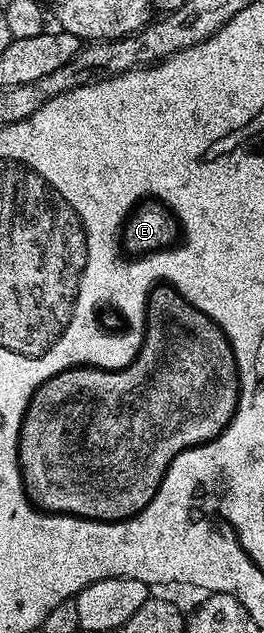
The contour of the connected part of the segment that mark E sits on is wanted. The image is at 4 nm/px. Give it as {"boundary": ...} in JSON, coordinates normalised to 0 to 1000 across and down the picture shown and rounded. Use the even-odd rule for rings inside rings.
{"boundary":[[[534,302],[534,308],[473,327],[473,340],[443,346],[443,365],[428,365],[428,392],[443,397],[447,412],[473,415],[473,422],[549,415],[549,409],[595,409],[595,403],[701,397],[701,390],[716,390],[716,359],[701,359],[686,333],[670,333],[625,308],[595,308],[595,302]]]}

